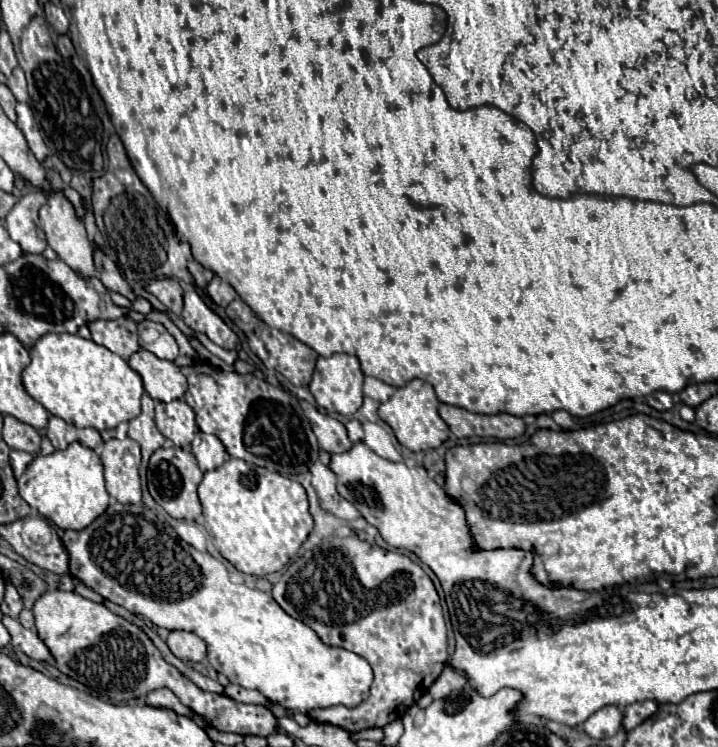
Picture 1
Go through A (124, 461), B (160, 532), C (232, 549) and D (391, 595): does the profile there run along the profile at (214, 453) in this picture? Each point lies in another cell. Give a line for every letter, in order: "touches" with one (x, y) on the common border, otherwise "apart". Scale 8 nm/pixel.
A: apart
B: apart
C: touches (218, 466)
D: apart

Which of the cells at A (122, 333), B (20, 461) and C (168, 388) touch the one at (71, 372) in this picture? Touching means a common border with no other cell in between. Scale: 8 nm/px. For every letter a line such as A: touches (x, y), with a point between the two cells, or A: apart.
A: touches (109, 349)
B: apart
C: touches (139, 375)

